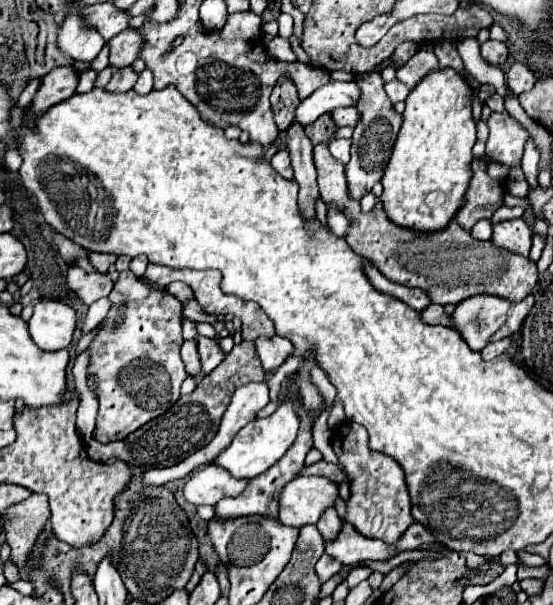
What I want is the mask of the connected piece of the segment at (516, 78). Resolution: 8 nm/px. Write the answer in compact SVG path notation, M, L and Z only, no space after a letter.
M514 63L514 65L510 67L508 75L506 75L506 83L508 83L508 89L510 89L510 91L514 91L516 95L520 95L520 93L530 91L530 89L534 87L536 77L534 77L534 73L532 73L526 65Z

